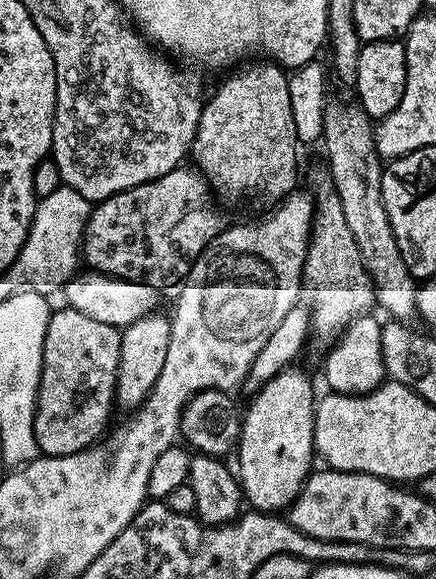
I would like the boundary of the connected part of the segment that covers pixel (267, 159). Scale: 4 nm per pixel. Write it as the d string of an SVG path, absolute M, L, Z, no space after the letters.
M256 60L260 61L232 71L237 73L229 72L216 94L203 102L190 161L221 198L256 196L279 203L297 188L298 142L290 107L289 74L271 60Z

